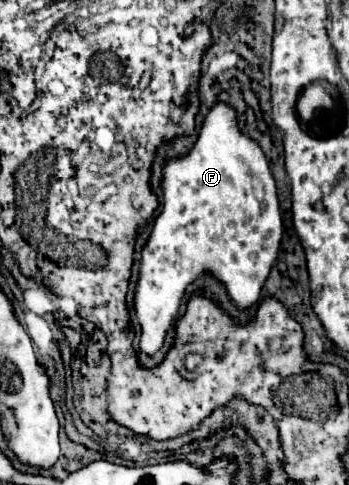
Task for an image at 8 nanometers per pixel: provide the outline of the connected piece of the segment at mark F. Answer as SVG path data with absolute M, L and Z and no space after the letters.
M225 92L219 94L217 106L207 114L203 122L203 136L199 132L193 152L185 158L171 160L165 164L161 186L163 210L153 224L147 246L143 248L139 284L135 290L135 312L141 324L139 348L149 356L161 348L165 332L173 326L185 288L205 270L213 272L225 284L231 300L239 308L253 306L259 300L261 286L277 258L283 234L277 188L269 164L257 142L239 132L235 124L235 110L227 106Z

